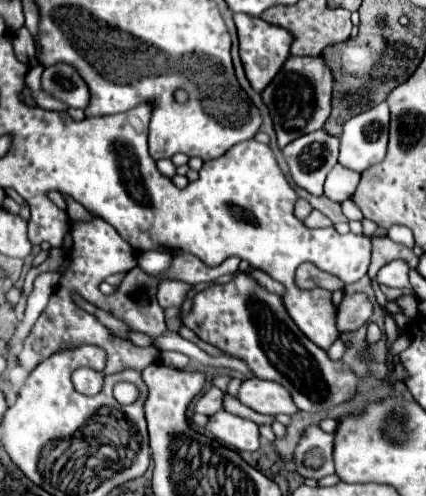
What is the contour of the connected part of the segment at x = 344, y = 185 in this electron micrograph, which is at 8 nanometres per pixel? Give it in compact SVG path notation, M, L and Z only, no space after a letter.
M336 165L328 179L326 179L326 185L324 185L324 195L332 201L344 201L348 197L354 195L354 189L358 187L358 181L360 181L360 173L354 173L342 165Z

